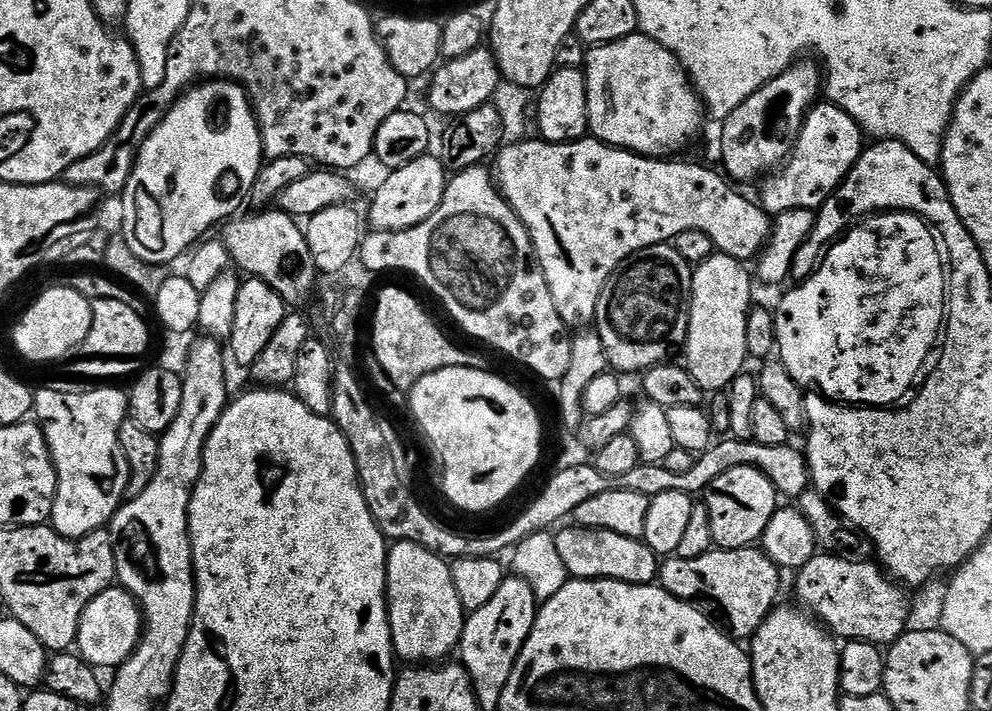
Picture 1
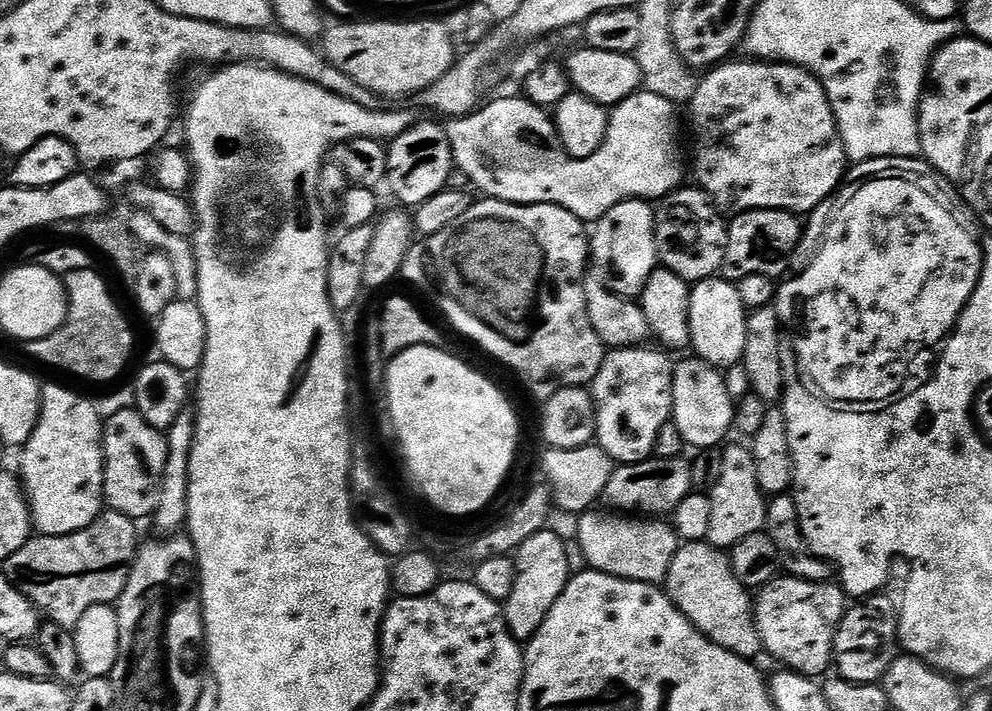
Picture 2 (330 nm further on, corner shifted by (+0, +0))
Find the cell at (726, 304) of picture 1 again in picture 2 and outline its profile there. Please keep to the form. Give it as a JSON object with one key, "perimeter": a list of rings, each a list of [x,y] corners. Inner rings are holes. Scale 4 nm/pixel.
{"perimeter":[[[709,278],[691,285],[688,293],[688,343],[691,351],[706,364],[731,365],[741,359],[746,343],[746,309],[742,298],[738,298],[735,283]]]}

